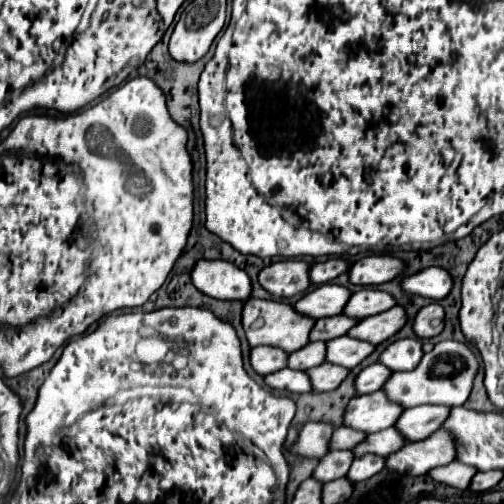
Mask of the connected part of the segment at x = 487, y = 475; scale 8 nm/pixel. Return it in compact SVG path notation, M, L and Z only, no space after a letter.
M491 470L491 472L477 472L469 484L471 492L487 492L491 490L499 480L503 478L503 472Z

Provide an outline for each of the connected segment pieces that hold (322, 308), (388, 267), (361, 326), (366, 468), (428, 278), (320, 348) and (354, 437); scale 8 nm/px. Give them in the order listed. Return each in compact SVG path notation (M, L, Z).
M321 284L319 288L303 294L293 308L297 312L303 312L303 316L315 316L315 318L325 318L325 316L335 316L343 312L343 306L347 304L351 292L343 286L337 284Z
M365 256L349 268L349 282L357 286L383 284L399 276L403 262L393 256Z
M393 306L385 312L379 312L375 316L367 316L363 320L359 320L357 326L353 326L347 332L347 336L365 340L371 344L381 344L387 338L391 338L405 324L405 320L407 320L405 310L401 306Z
M367 454L367 456L361 456L361 458L355 458L349 472L347 472L347 478L351 482L363 482L371 476L375 476L377 472L381 472L385 466L385 458L381 456L373 456L373 454Z
M429 266L429 268L423 268L415 274L403 276L401 288L407 294L417 294L417 296L425 296L431 300L441 300L451 290L451 276L443 268Z
M309 342L305 348L299 348L287 356L287 368L307 370L323 364L325 360L325 342Z
M337 428L331 436L329 450L351 450L351 446L357 446L363 438L365 438L363 432L357 432L351 428Z

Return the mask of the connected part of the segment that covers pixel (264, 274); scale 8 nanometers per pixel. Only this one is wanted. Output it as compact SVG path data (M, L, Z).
M301 260L275 262L259 272L259 284L273 296L291 298L309 288L309 264Z

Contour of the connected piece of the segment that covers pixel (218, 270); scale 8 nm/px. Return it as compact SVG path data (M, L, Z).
M197 260L191 270L191 280L197 290L219 300L245 302L251 292L247 272L227 260Z

